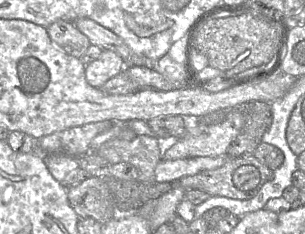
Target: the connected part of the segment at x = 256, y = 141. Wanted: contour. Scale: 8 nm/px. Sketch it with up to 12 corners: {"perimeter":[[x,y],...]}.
{"perimeter":[[248,101],[244,126],[229,145],[231,158],[252,154],[272,122],[271,102]]}

